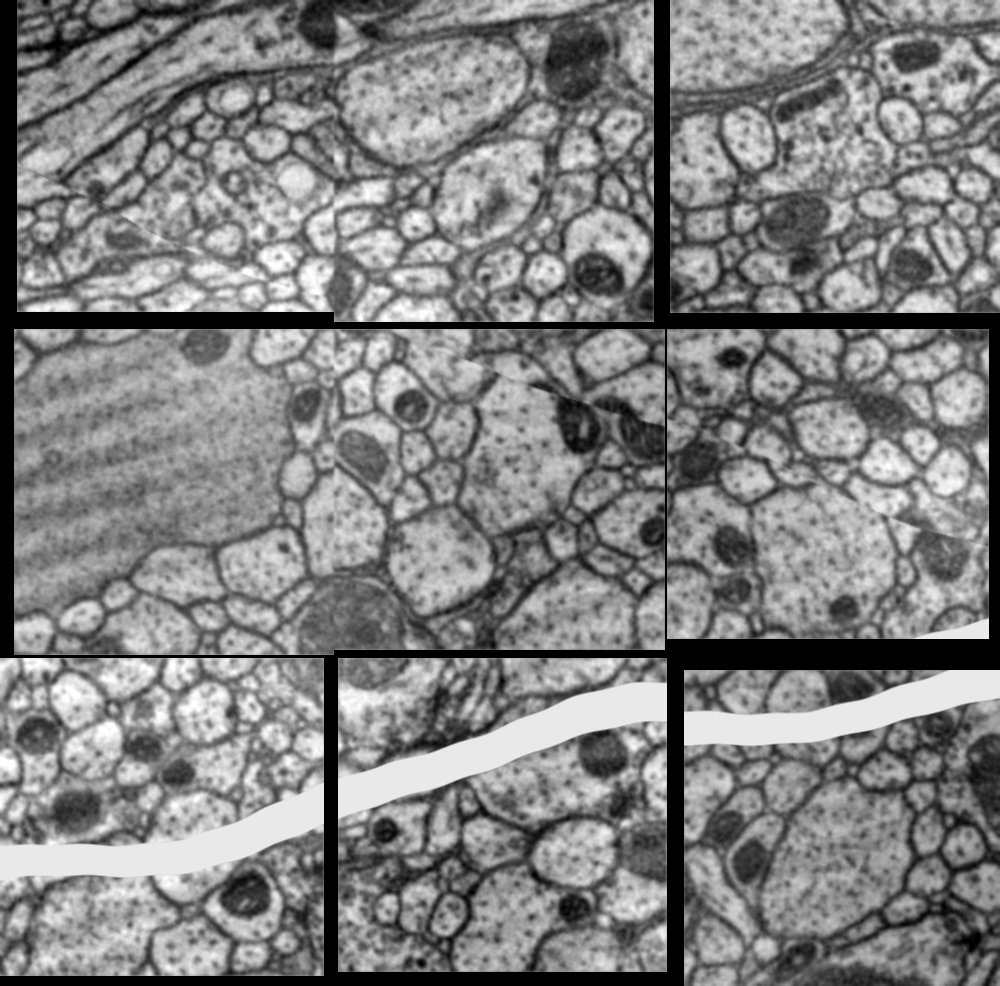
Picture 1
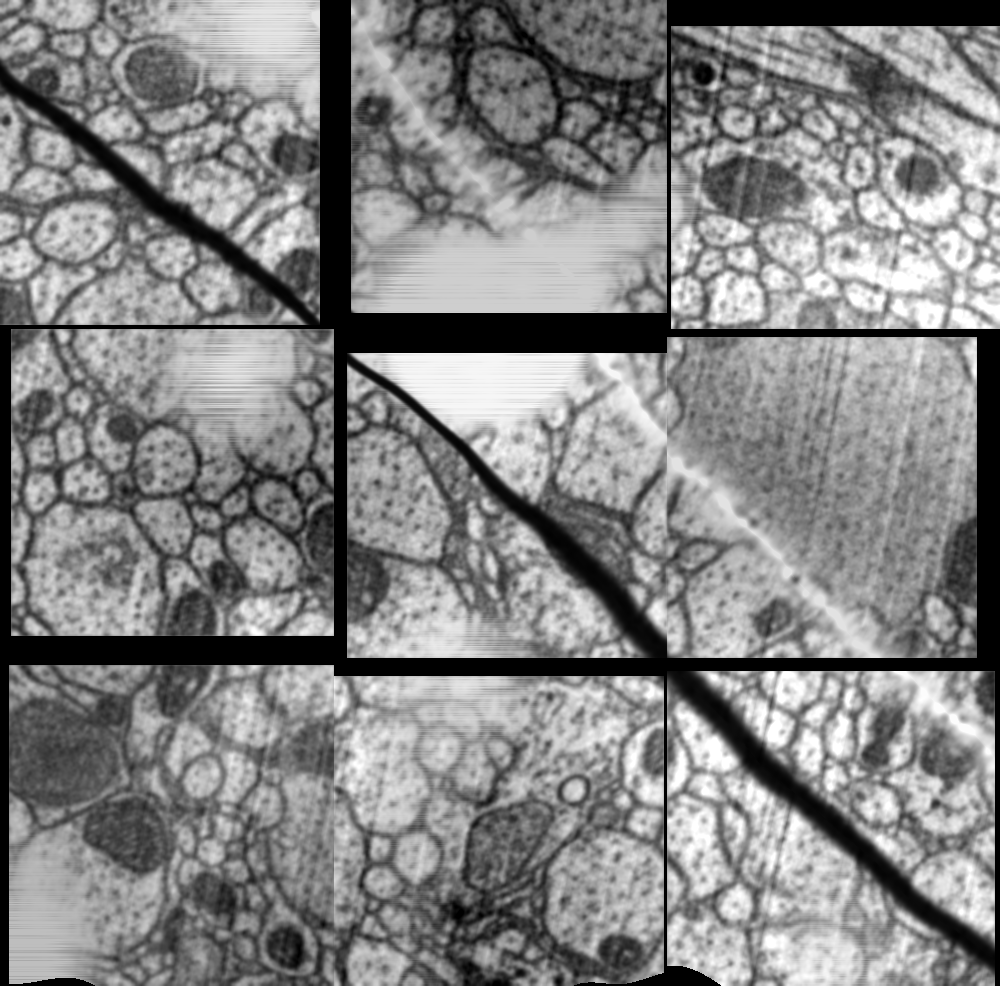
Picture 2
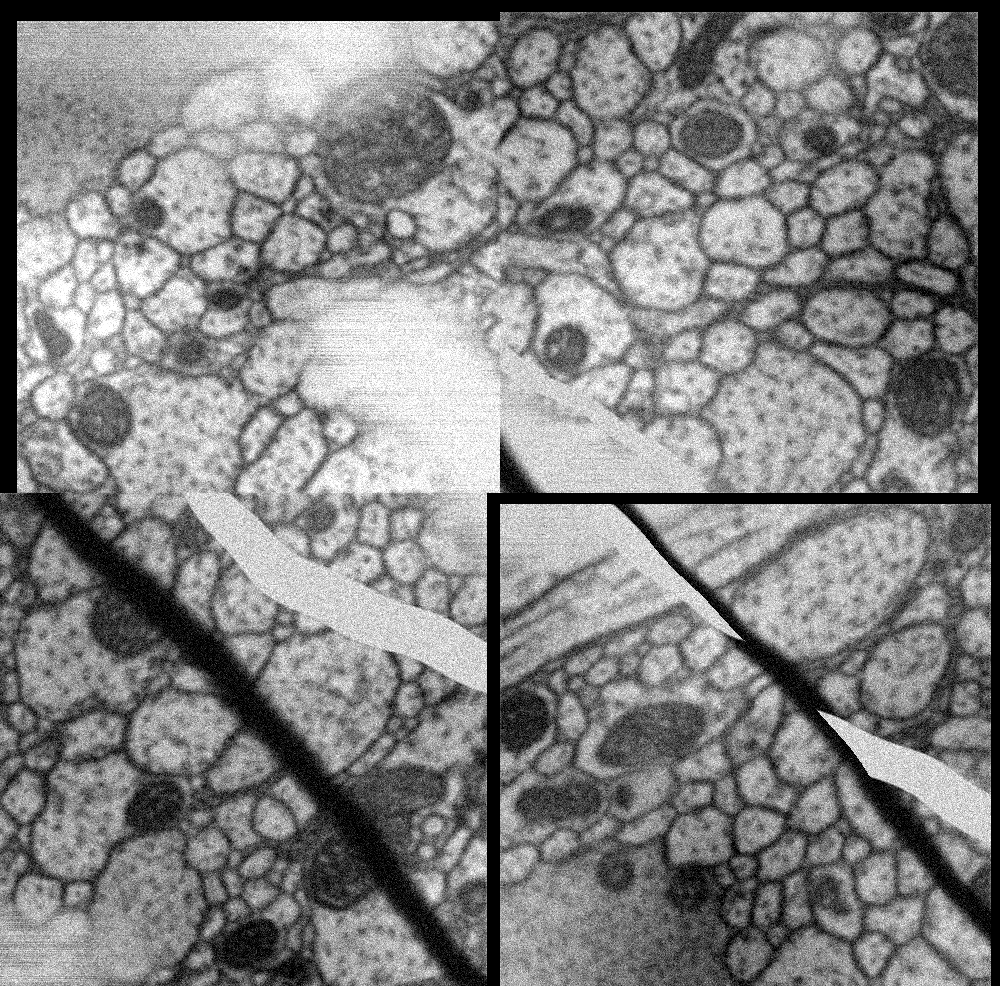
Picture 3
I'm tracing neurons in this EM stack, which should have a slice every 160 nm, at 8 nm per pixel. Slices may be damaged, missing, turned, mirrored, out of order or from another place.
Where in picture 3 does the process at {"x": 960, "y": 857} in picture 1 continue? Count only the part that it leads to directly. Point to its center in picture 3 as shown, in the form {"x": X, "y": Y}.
{"x": 473, "y": 605}

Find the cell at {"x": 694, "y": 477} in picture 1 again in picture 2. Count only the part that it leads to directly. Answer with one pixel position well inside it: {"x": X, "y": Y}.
{"x": 260, "y": 300}

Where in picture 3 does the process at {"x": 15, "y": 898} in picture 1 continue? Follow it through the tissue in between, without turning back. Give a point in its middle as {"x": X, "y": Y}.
{"x": 61, "y": 462}

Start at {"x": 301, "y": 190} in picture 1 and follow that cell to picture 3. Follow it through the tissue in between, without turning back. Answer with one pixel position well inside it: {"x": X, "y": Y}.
{"x": 630, "y": 729}

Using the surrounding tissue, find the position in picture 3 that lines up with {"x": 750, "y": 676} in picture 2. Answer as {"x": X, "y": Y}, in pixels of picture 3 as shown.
{"x": 177, "y": 253}

